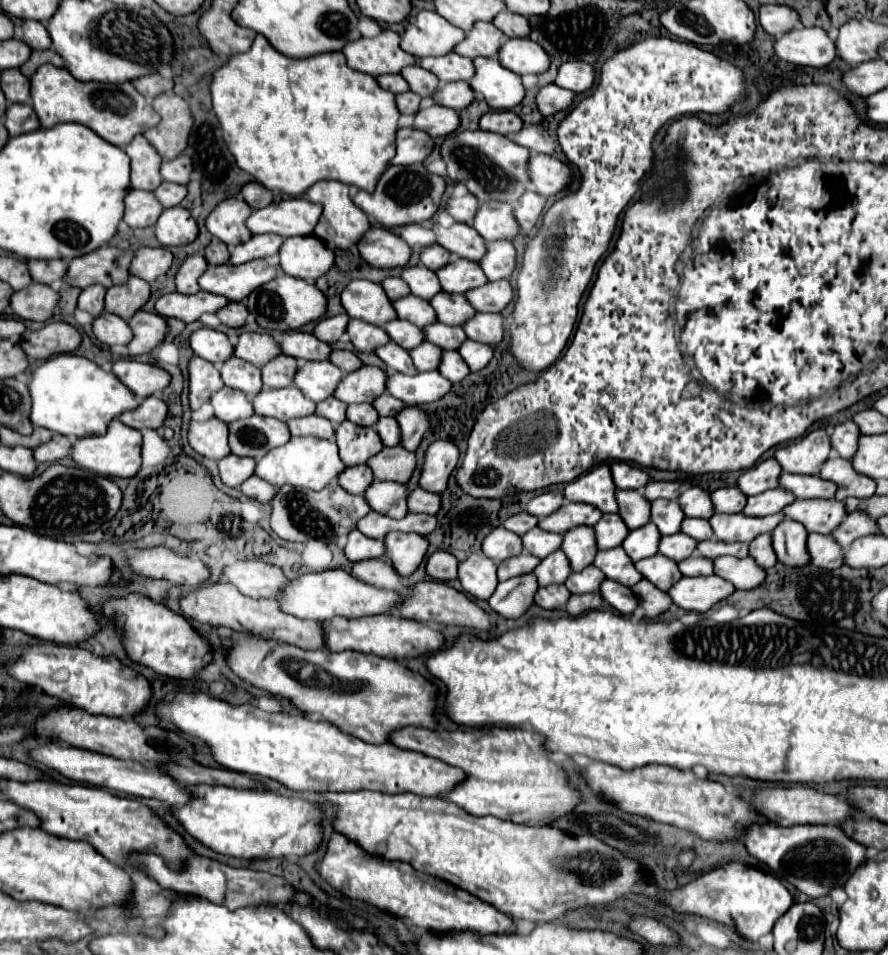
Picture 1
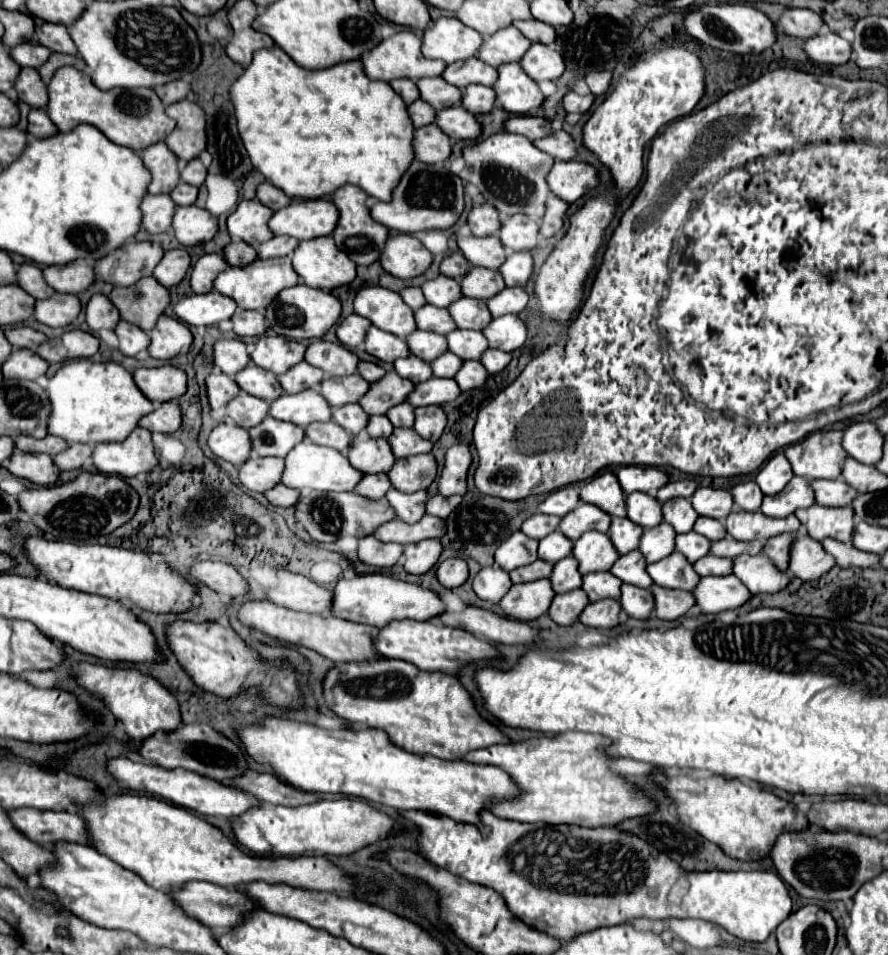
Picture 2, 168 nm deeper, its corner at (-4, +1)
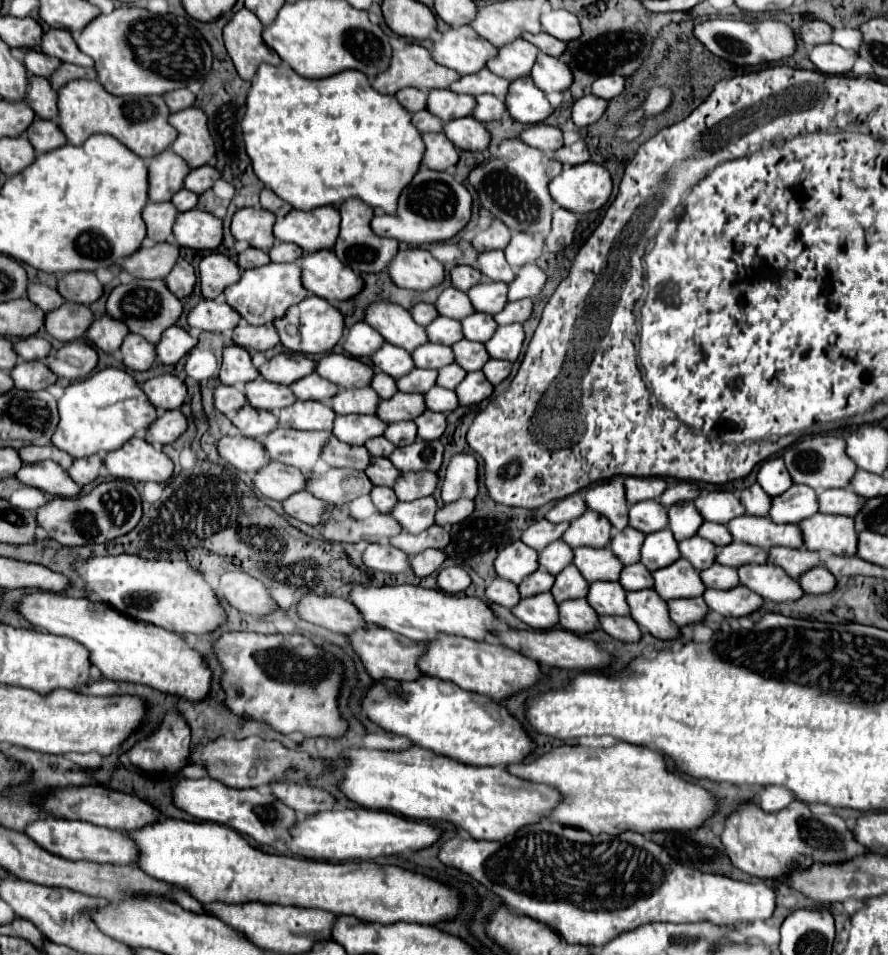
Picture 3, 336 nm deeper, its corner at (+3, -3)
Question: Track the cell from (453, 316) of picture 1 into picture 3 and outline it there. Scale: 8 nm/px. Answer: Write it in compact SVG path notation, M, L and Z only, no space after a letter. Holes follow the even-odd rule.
M478 311L472 313L472 315L468 315L468 317L462 319L460 323L462 323L462 333L464 333L464 337L470 339L470 341L480 341L480 343L486 343L486 341L492 337L494 329L498 327L496 321L492 319L492 315L488 315L488 313L478 313Z

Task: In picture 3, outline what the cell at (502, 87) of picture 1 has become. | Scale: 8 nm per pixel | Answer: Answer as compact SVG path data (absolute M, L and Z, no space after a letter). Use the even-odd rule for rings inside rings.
M530 77L510 81L504 103L508 107L510 117L526 125L540 123L552 113L552 107L546 95L532 83Z

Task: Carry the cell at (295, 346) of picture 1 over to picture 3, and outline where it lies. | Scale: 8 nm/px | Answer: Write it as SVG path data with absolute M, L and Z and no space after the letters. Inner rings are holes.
M326 353L316 361L314 371L336 383L338 387L366 387L370 385L370 379L374 371L358 361L356 357L342 355L342 353Z

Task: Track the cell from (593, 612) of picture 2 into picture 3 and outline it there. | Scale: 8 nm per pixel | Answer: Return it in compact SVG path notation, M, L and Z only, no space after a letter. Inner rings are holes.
M598 615L598 625L602 631L606 631L612 639L618 641L638 641L640 639L640 627L636 633L636 623L630 617L618 617L618 615Z

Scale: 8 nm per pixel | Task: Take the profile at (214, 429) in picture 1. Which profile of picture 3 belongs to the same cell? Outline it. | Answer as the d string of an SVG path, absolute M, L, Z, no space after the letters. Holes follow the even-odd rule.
M242 435L222 437L218 441L218 455L226 463L230 463L232 467L236 467L238 471L244 471L244 473L254 473L268 463L262 443L258 443L256 439L250 439L250 437L242 437Z

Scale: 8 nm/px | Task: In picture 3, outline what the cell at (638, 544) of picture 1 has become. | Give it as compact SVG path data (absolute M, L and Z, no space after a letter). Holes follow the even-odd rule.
M662 529L658 533L646 535L640 555L640 561L646 565L646 569L656 571L674 563L680 557L680 551L676 539L670 535L670 529Z

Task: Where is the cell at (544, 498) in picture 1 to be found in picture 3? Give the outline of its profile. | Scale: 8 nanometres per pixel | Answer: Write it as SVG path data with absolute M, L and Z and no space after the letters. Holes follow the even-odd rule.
M578 491L570 497L560 499L548 513L546 519L550 523L560 523L560 521L574 521L576 517L580 517L586 511L586 503L584 503L584 491Z

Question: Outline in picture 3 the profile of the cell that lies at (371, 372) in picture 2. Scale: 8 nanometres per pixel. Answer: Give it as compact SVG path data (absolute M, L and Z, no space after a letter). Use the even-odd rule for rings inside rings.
M376 373L374 377L372 377L372 389L382 397L382 399L388 399L388 397L392 397L398 389L396 389L396 381L394 379L390 379L390 375L382 375L382 373Z

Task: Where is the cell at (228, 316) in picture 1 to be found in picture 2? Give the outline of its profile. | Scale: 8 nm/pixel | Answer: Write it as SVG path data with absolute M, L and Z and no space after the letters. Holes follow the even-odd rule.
M237 309L233 315L233 331L239 337L257 337L267 331L265 315L259 311L241 311Z

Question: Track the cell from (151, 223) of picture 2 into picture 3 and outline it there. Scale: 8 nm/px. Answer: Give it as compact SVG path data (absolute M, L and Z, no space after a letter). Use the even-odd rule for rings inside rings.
M146 203L142 209L142 219L148 227L148 237L154 241L166 241L172 233L172 223L176 219L178 211L172 203Z

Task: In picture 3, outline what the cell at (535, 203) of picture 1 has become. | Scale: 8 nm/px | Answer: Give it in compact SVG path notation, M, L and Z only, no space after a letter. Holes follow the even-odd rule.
M554 207L554 211L552 211L552 231L546 237L546 249L556 253L556 251L562 251L566 245L570 245L576 223L578 223L578 219L572 211L566 211L562 207Z

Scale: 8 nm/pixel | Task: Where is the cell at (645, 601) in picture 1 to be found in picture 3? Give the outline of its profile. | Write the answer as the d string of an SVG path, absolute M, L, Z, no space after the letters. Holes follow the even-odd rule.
M692 597L692 599L670 599L668 603L668 613L670 621L676 623L678 627L682 625L692 625L700 623L704 615L708 613L708 607L702 597Z

